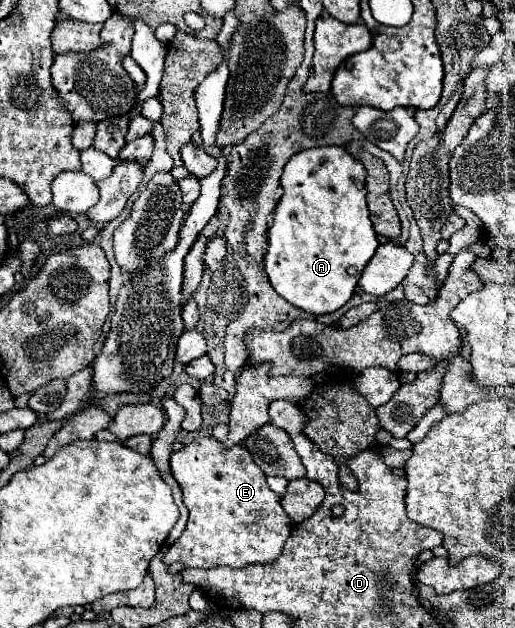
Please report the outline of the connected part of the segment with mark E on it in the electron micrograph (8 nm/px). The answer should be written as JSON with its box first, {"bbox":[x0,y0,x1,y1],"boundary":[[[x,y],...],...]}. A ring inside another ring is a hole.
{"bbox":[167,437,291,569],"boundary":[[[197,437],[181,451],[171,455],[171,473],[183,489],[183,503],[189,509],[189,521],[183,535],[167,549],[167,563],[183,563],[193,569],[211,567],[245,567],[251,563],[273,563],[291,533],[291,519],[279,503],[279,495],[273,493],[265,481],[265,473],[253,463],[251,453],[243,445],[225,449],[213,437]]]}

